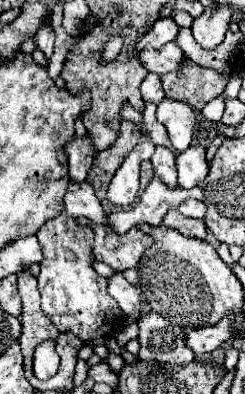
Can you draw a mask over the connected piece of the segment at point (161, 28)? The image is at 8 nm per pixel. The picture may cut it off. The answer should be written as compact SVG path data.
M160 18L160 20L154 22L152 30L150 30L146 36L142 36L142 40L138 42L138 50L144 50L144 48L148 48L148 46L152 46L152 48L162 48L164 44L176 40L178 30L180 30L180 28L178 28L178 24L176 24L172 18Z

